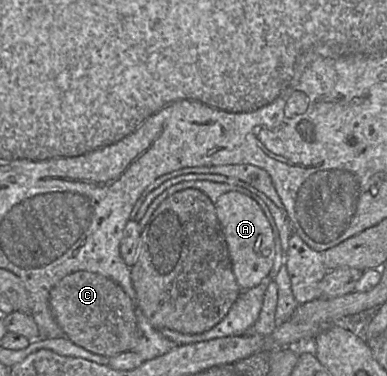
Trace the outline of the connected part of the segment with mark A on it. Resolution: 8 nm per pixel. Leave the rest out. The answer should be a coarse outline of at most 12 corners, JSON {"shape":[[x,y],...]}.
{"shape":[[225,192],[214,205],[239,287],[268,276],[275,257],[257,202]]}

